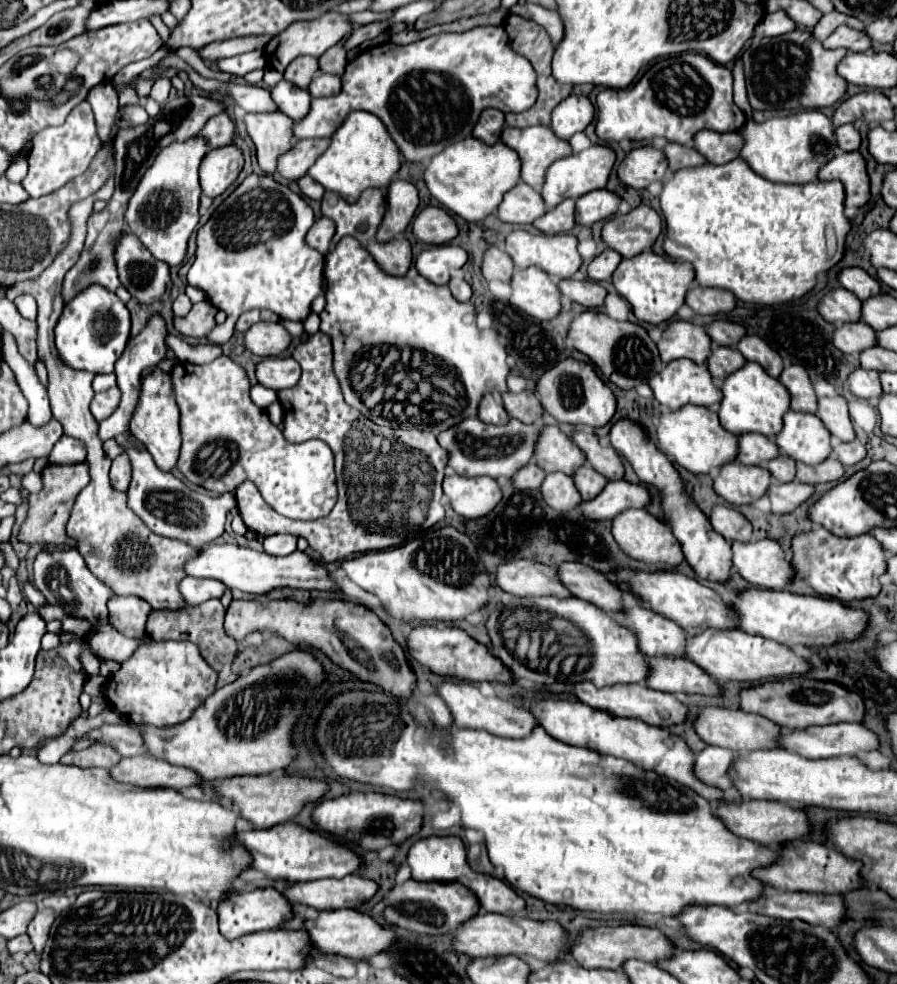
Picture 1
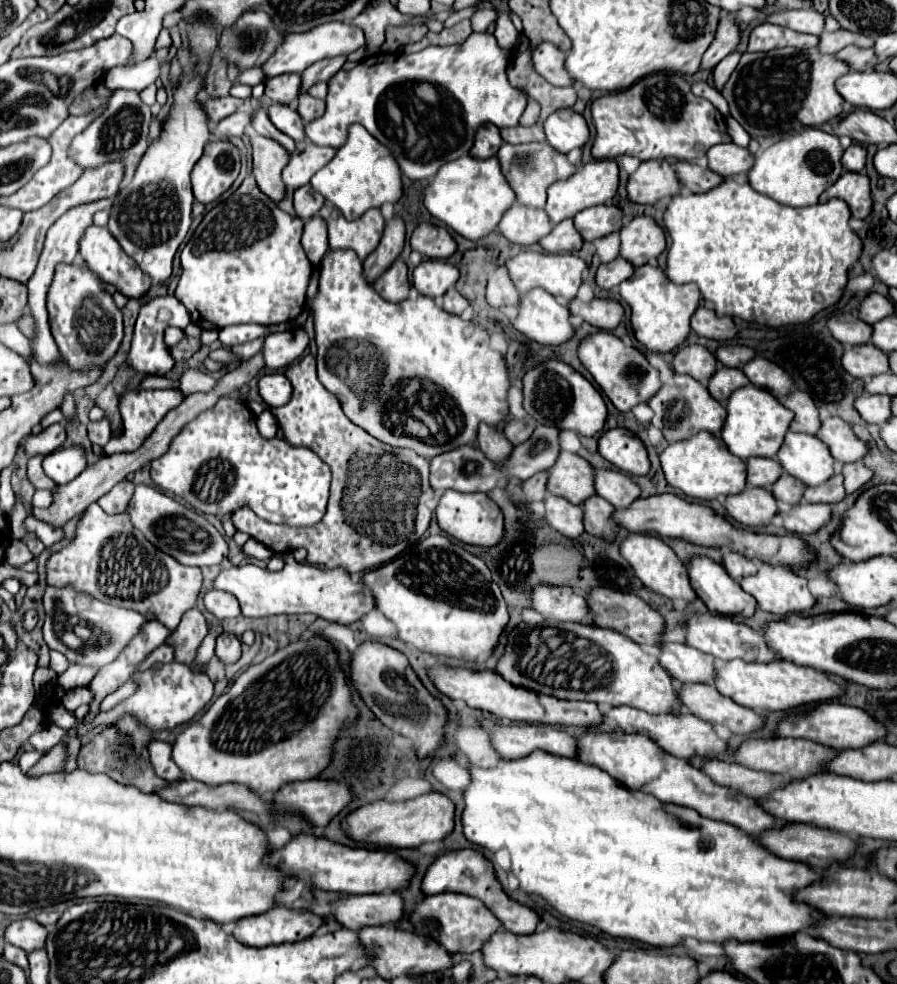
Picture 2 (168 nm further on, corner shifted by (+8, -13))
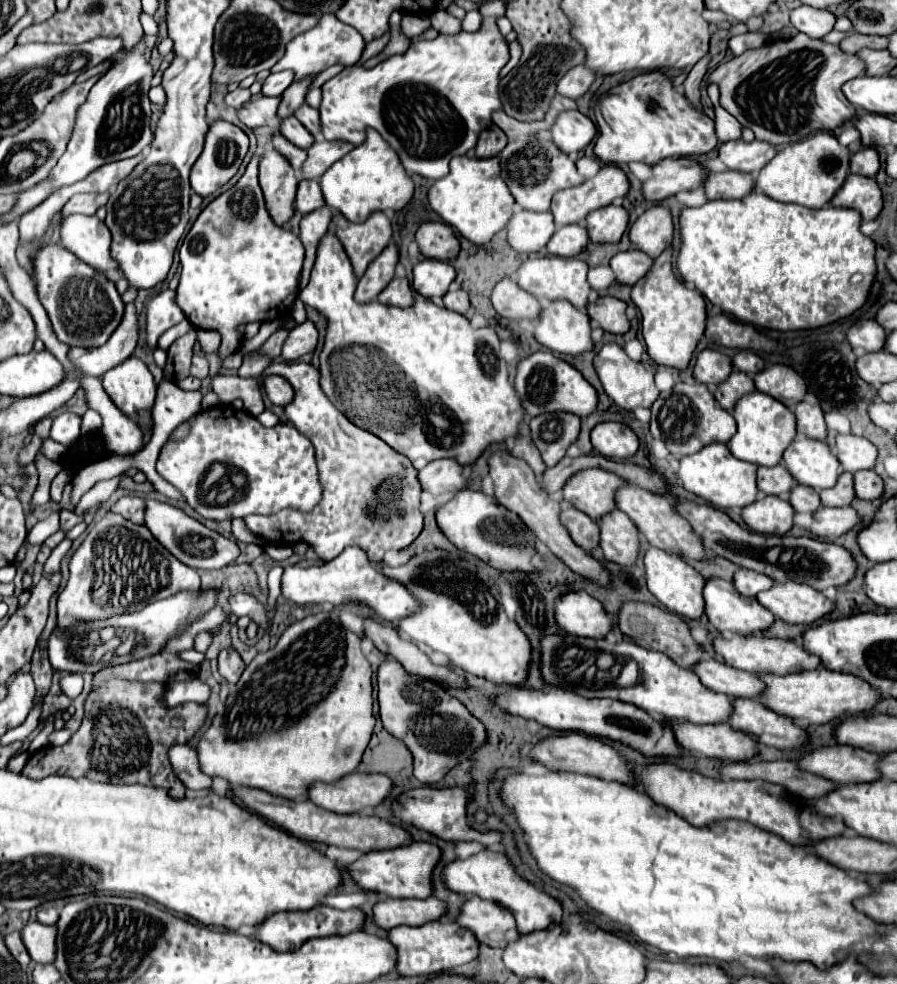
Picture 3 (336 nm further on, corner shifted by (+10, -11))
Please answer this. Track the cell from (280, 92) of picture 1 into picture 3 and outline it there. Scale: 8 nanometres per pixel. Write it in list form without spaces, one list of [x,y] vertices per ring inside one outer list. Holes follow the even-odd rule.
[[[294,116],[280,122],[280,132],[288,142],[292,142],[302,150],[308,150],[314,144],[314,136]]]

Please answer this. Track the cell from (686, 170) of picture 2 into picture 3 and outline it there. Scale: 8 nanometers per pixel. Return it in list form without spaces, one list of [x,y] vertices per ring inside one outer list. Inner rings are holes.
[[[708,172],[704,182],[704,190],[708,200],[728,200],[728,198],[744,198],[754,190],[754,176],[746,172]]]

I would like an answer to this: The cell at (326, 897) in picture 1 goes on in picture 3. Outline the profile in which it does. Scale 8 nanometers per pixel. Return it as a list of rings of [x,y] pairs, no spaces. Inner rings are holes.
[[[434,896],[426,900],[384,900],[374,906],[374,922],[384,928],[392,930],[396,926],[420,926],[432,920],[440,920],[446,914],[446,904]]]

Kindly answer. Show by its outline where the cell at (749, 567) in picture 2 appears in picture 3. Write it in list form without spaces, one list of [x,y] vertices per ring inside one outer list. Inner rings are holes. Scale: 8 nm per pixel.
[[[740,568],[734,576],[734,586],[736,590],[746,596],[746,598],[756,598],[760,592],[764,590],[770,590],[774,586],[774,580],[764,576],[764,574],[758,574],[754,570],[744,570]]]

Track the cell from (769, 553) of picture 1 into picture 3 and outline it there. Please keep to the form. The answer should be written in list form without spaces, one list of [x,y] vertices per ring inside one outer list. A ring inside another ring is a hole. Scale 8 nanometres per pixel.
[[[786,582],[772,586],[764,594],[758,594],[758,602],[768,608],[778,620],[788,624],[814,624],[816,620],[832,614],[836,604],[812,586]]]

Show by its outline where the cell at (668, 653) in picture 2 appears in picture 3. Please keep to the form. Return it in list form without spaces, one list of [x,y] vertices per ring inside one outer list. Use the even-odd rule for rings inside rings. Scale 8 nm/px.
[[[702,660],[694,672],[704,686],[732,698],[758,698],[766,688],[758,676],[738,668],[728,668],[718,660]]]

